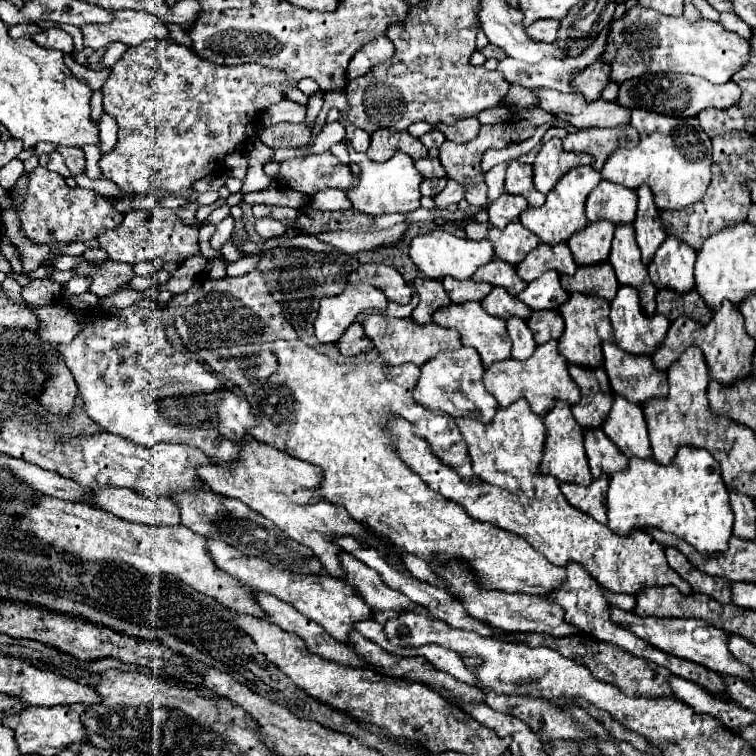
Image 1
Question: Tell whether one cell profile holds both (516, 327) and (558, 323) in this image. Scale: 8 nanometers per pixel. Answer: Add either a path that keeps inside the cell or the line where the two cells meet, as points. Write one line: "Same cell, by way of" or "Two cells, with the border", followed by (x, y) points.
Two cells, with the border (526, 321), (527, 325), (530, 327), (530, 330), (532, 330), (533, 332), (533, 337), (534, 340), (537, 342), (537, 345)

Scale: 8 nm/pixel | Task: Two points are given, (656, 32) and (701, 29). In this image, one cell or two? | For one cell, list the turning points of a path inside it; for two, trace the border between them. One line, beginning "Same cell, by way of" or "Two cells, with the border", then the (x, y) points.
Same cell, by way of (682, 31)

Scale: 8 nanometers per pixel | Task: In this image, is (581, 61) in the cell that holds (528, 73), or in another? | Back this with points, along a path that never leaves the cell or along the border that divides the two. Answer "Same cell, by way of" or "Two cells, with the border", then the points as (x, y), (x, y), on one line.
Same cell, by way of (555, 67)

